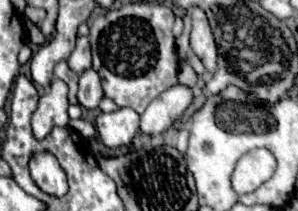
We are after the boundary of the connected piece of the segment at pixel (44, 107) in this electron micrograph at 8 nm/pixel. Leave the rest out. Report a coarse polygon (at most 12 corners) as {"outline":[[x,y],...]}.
{"outline":[[54,79],[32,115],[36,139],[68,127],[68,87]]}

